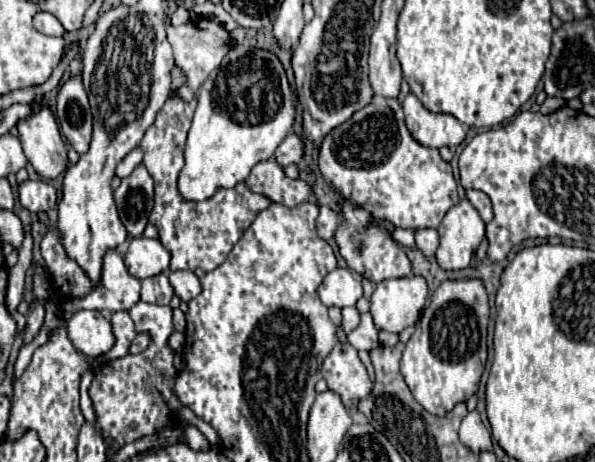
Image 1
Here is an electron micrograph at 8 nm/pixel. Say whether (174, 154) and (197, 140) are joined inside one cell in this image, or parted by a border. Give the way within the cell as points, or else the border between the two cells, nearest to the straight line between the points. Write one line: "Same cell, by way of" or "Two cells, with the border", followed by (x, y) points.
Two cells, with the border (197, 98), (197, 107), (190, 130), (188, 131), (184, 151), (185, 163), (178, 175), (177, 188), (184, 201), (203, 201)

